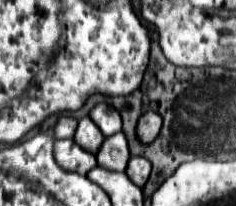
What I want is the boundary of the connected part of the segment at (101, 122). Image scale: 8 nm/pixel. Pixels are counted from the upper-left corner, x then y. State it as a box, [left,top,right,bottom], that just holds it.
[89,103,121,137]

